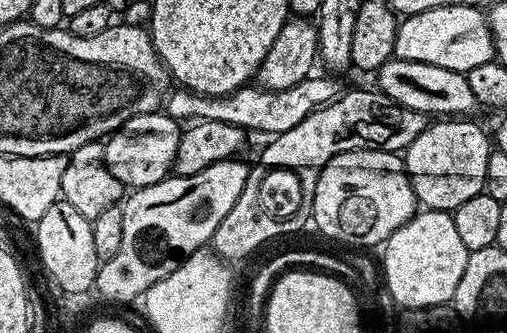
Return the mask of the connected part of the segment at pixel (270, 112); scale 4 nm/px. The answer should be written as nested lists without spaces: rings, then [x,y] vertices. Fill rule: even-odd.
[[[312,75],[292,88],[284,91],[268,92],[252,85],[242,86],[227,97],[212,97],[193,93],[190,90],[176,89],[167,96],[164,103],[165,112],[175,121],[192,125],[196,122],[234,125],[243,130],[254,129],[265,135],[277,135],[290,131],[302,122],[308,114],[321,105],[326,105],[339,96],[340,88],[336,80],[330,77]],[[200,120],[200,121],[196,121]]]

